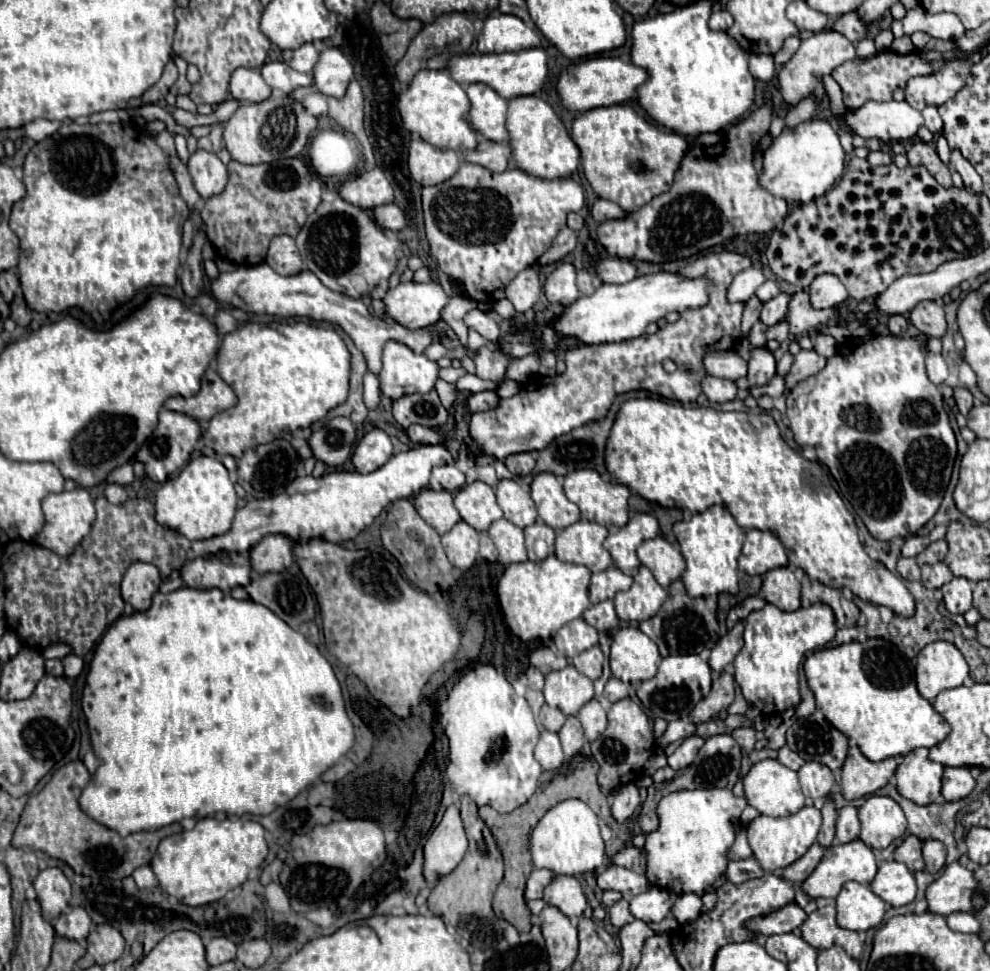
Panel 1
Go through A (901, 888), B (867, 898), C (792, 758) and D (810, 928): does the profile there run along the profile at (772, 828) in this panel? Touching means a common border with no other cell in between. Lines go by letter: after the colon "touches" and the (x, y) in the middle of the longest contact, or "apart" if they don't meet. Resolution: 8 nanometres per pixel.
A: apart
B: apart
C: apart
D: apart

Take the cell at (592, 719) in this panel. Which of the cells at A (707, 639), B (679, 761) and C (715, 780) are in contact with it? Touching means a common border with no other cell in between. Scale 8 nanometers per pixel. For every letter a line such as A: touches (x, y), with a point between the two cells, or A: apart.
A: apart
B: apart
C: apart

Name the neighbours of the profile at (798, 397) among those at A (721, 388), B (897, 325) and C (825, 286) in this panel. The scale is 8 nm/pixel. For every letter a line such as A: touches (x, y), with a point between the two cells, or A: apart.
A: apart
B: touches (897, 335)
C: apart

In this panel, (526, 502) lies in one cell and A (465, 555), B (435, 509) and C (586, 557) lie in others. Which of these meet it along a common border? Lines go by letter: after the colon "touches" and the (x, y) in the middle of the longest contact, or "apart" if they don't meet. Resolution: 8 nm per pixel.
A: apart
B: apart
C: apart

